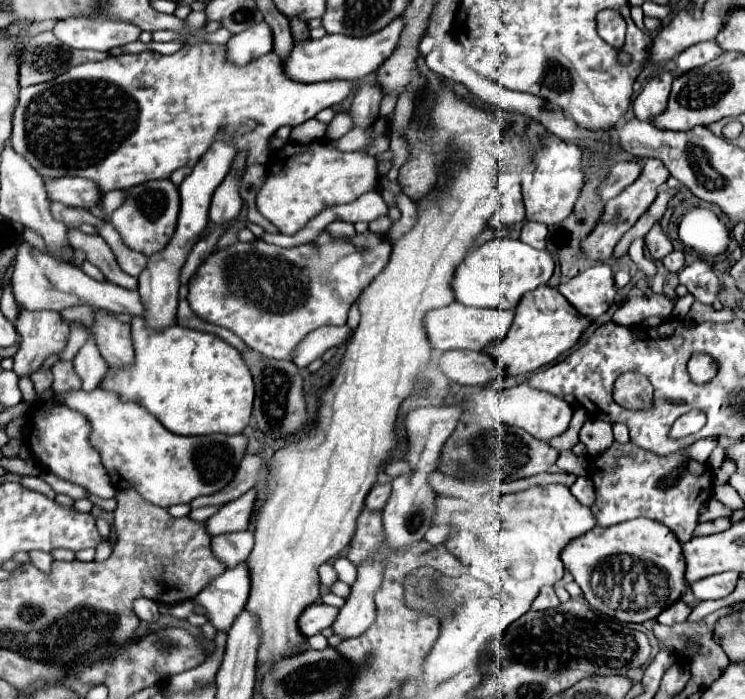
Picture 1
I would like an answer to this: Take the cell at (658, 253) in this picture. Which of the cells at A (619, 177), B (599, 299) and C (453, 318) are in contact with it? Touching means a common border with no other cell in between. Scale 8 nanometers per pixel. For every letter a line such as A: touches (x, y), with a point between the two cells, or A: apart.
A: apart
B: apart
C: apart

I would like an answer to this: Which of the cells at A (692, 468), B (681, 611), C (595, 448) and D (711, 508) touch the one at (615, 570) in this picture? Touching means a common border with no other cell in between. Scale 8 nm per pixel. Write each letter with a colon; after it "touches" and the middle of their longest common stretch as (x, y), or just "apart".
A: touches (646, 518)
B: touches (667, 608)
C: apart
D: apart

